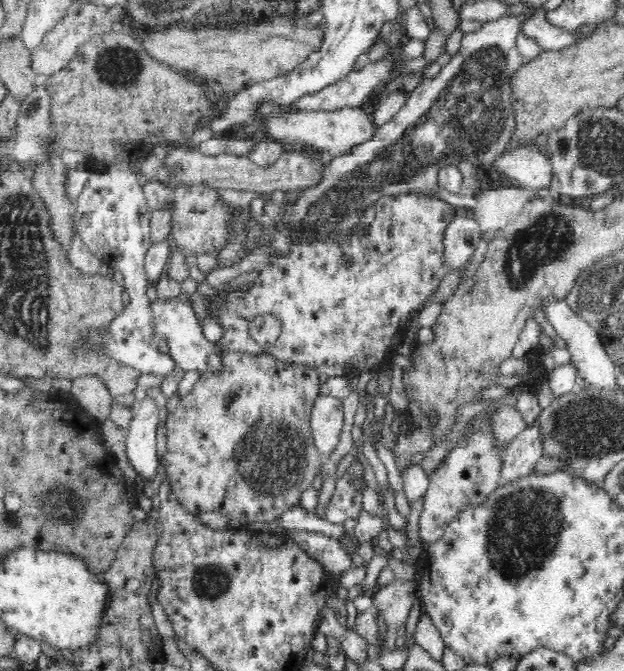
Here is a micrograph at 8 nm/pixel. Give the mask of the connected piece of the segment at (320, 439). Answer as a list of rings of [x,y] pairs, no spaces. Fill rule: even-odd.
[[[324,393],[312,401],[311,429],[323,459],[336,448],[343,425],[342,399]]]

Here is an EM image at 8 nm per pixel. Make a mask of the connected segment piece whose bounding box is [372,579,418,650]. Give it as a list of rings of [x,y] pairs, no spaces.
[[[395,579],[372,596],[373,609],[390,624],[390,650],[394,650],[394,628],[404,629],[408,613],[418,598],[417,580]]]

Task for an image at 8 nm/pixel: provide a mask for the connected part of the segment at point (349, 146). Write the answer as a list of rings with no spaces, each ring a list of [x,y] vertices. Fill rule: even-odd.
[[[262,104],[256,115],[262,115],[268,123],[266,136],[281,141],[290,148],[306,148],[320,151],[327,157],[350,154],[354,147],[372,140],[378,132],[370,113],[362,107],[342,107],[336,110],[283,110],[280,105]]]

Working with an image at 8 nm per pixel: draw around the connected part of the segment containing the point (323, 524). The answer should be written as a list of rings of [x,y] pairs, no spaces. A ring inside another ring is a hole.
[[[298,505],[282,514],[278,523],[285,532],[288,532],[286,534],[292,534],[292,532],[316,532],[338,538],[338,540],[344,540],[346,536],[350,537],[350,532],[344,526],[322,520],[315,515],[315,511],[306,512]]]

